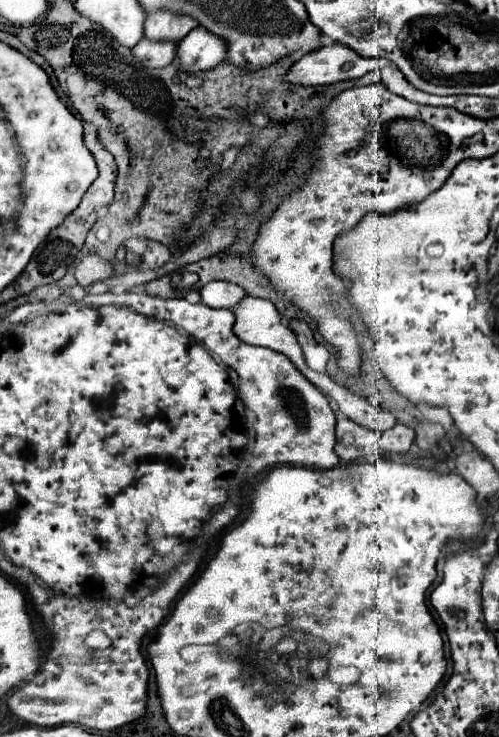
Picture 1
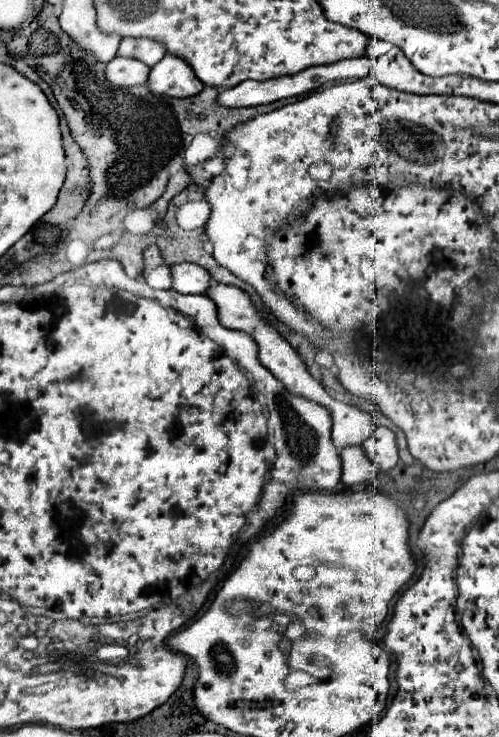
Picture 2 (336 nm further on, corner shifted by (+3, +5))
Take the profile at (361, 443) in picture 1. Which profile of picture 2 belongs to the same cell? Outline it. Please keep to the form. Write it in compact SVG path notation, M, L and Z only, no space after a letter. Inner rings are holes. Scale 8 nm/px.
M344 448L340 452L342 458L342 484L358 486L372 480L378 474L378 468L364 456L364 448Z

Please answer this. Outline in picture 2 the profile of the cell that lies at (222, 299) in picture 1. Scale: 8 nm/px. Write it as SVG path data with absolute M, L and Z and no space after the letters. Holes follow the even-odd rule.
M188 262L170 266L170 274L172 274L172 290L180 294L204 294L212 280L208 272L204 272L204 268Z

